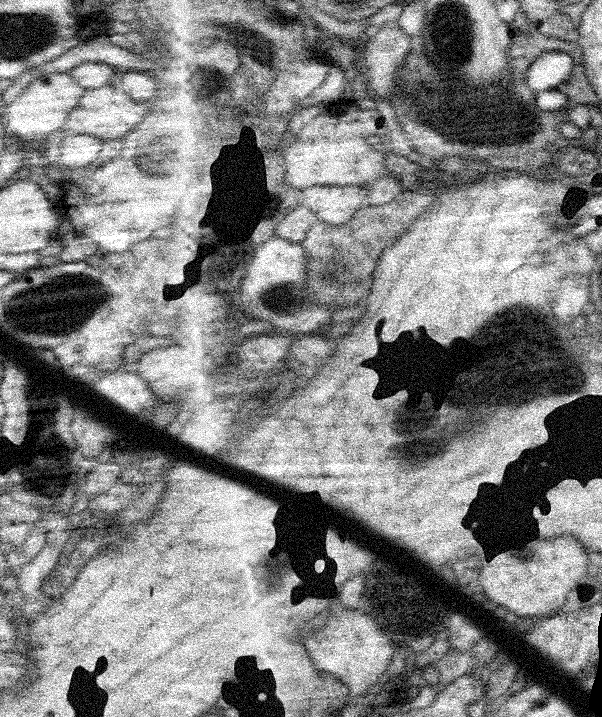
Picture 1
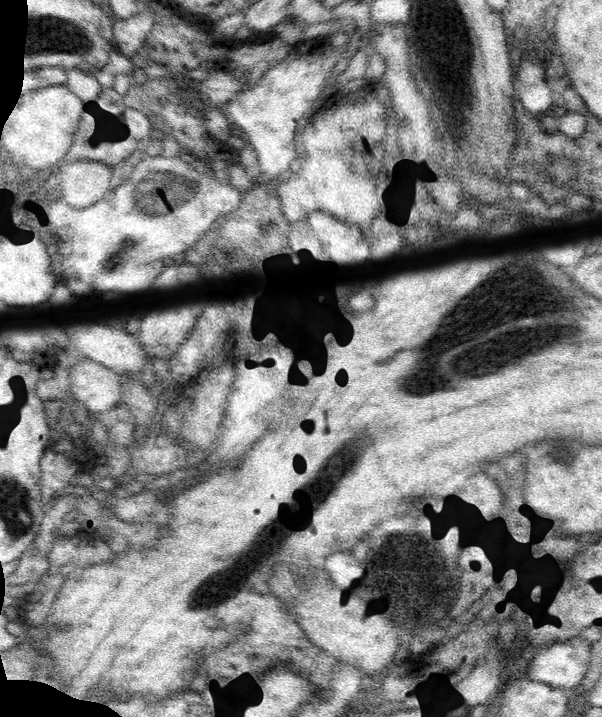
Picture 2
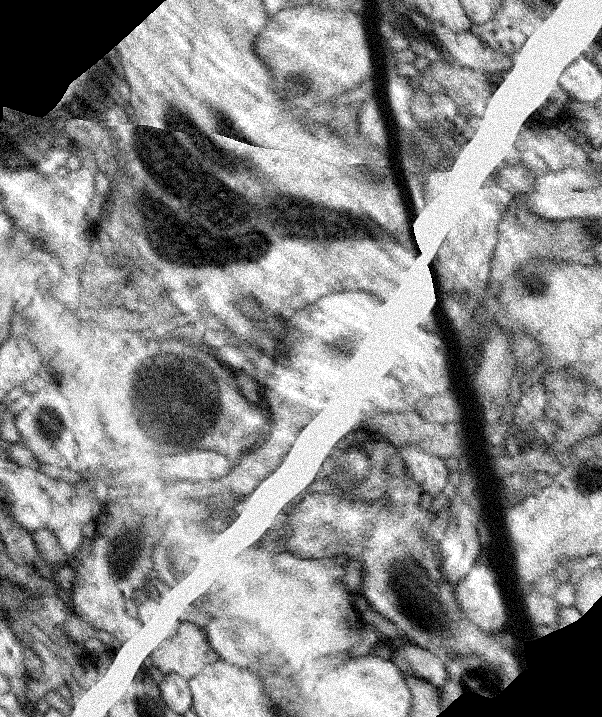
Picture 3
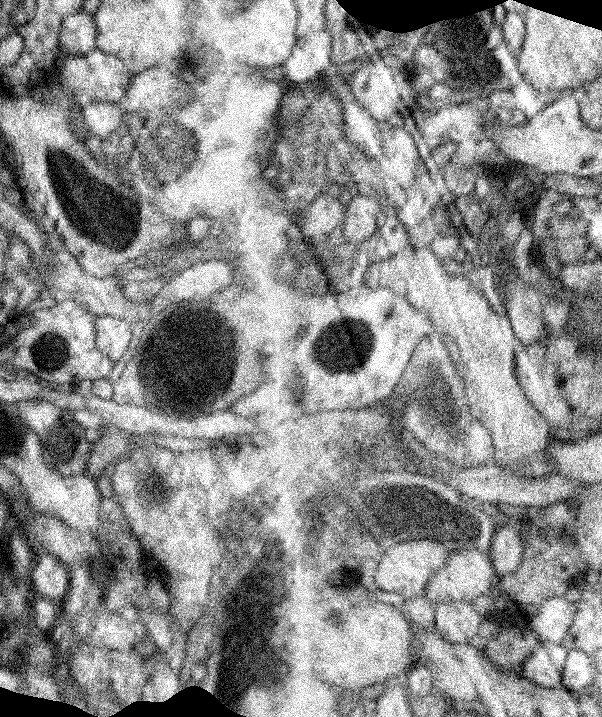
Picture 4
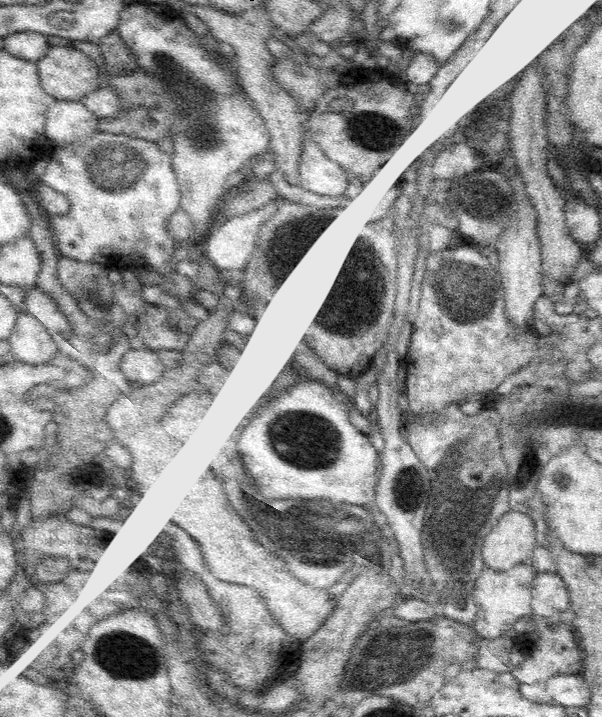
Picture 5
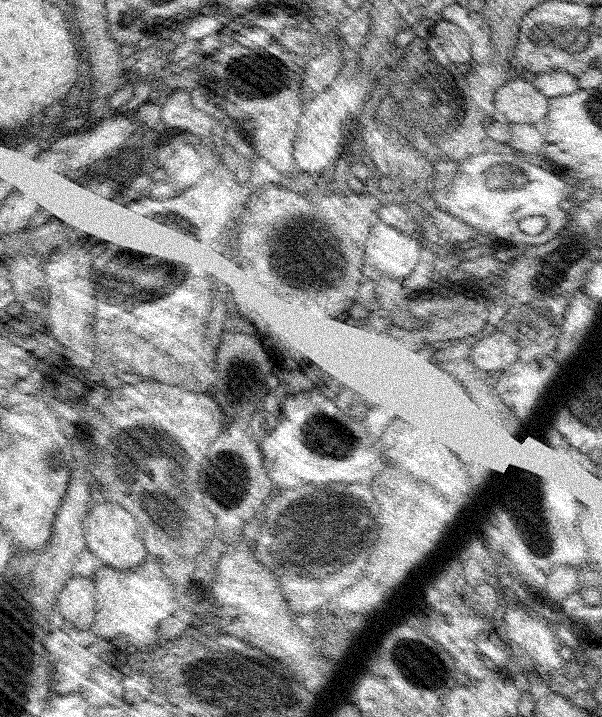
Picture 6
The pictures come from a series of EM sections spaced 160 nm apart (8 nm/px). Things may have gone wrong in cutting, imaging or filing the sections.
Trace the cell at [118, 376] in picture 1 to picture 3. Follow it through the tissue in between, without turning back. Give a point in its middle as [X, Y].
[461, 549]

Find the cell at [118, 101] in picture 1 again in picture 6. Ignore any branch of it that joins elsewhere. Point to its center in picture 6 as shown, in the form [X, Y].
[522, 102]

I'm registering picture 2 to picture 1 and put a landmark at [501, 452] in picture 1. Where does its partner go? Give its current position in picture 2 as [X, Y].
[530, 370]

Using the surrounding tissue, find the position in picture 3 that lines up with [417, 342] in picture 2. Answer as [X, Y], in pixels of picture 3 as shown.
[207, 266]

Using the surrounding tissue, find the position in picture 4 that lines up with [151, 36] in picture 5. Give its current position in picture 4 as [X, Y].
[31, 138]

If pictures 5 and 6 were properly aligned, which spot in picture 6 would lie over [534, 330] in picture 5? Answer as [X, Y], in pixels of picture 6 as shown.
[52, 321]

